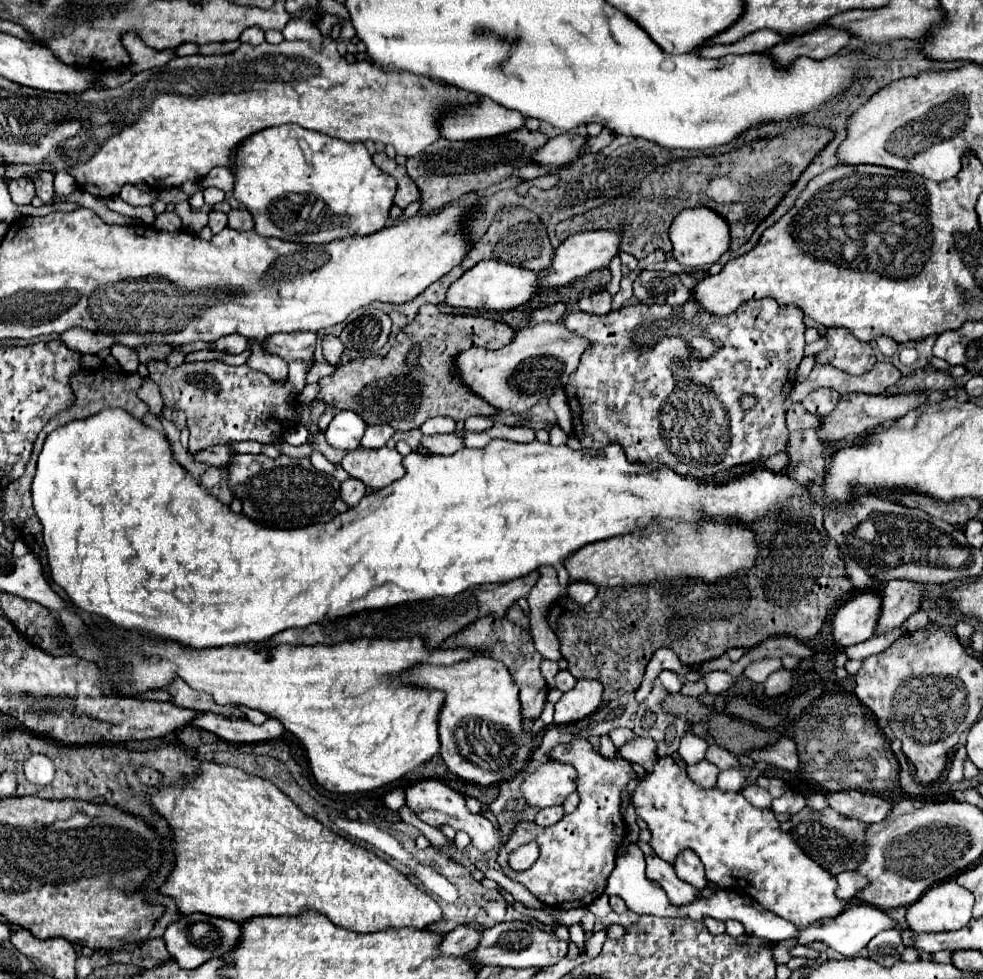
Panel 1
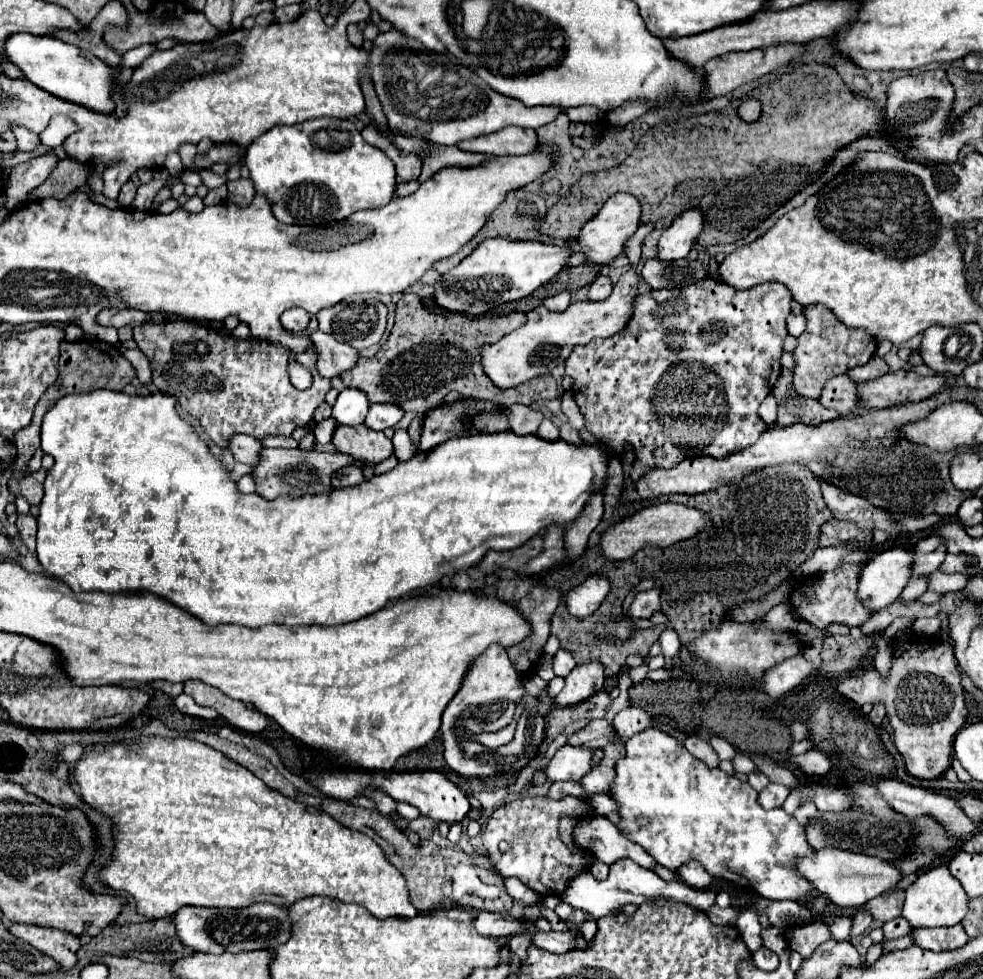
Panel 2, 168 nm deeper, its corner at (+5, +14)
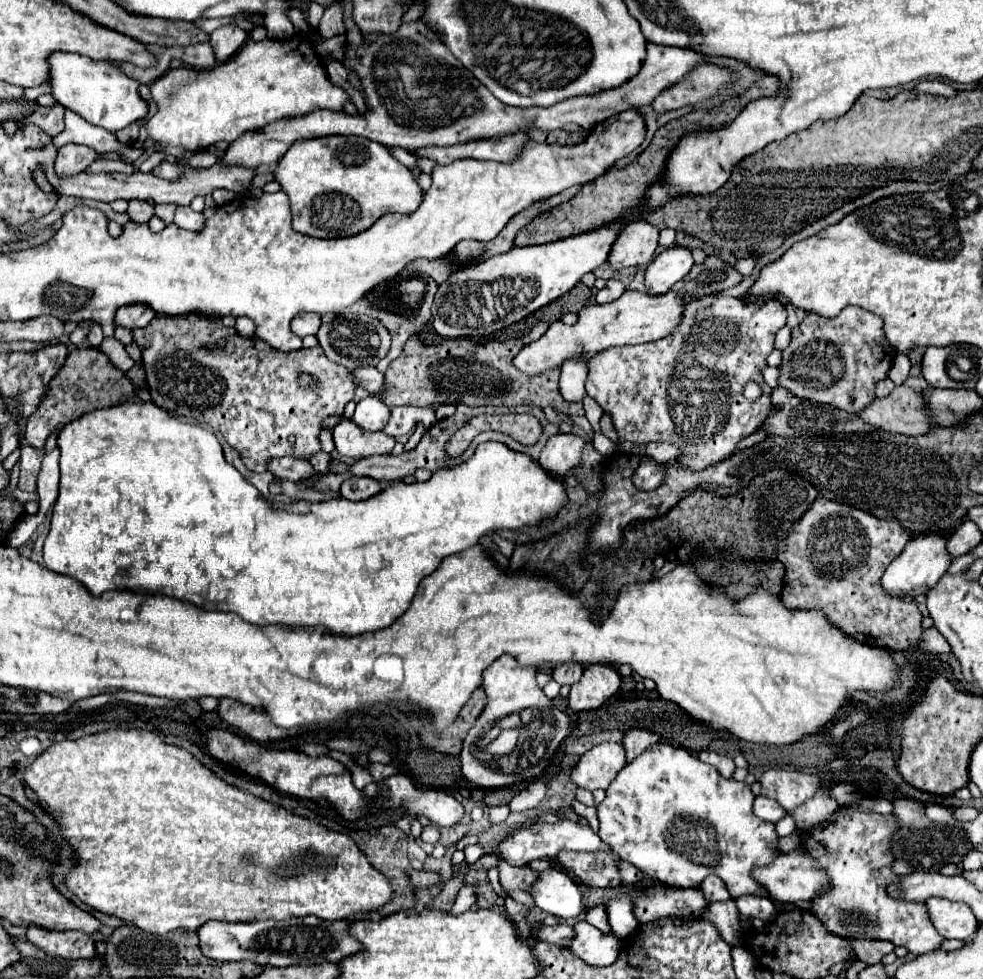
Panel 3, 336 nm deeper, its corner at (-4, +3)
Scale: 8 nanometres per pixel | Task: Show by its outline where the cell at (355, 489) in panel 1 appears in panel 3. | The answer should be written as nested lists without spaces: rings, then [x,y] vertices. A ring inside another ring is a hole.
[[[351,477],[341,485],[341,497],[349,501],[363,501],[381,491],[381,483],[371,477]]]

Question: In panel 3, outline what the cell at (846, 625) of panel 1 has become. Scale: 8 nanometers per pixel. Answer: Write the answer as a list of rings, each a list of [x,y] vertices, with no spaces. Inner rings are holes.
[[[923,535],[923,537],[911,539],[905,545],[905,549],[901,551],[901,555],[887,567],[883,581],[881,581],[883,589],[895,597],[901,593],[923,595],[939,581],[939,577],[943,577],[943,573],[949,569],[951,561],[953,561],[953,557],[947,557],[947,541],[941,535]]]

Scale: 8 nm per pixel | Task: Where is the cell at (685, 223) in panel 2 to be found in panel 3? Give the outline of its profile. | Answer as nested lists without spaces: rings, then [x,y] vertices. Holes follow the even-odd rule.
[[[671,247],[659,253],[645,269],[645,287],[649,295],[665,295],[671,287],[687,275],[693,267],[691,251],[685,247]]]

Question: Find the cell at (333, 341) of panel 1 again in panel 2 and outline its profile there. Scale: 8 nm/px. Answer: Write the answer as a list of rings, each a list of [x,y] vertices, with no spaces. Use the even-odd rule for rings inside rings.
[[[316,330],[310,336],[310,340],[314,342],[314,346],[318,350],[316,370],[318,370],[318,374],[322,374],[322,378],[334,378],[334,376],[342,374],[344,370],[350,370],[356,364],[358,350],[354,350],[350,344],[338,342],[338,340],[330,338],[330,334],[324,334],[320,330]]]

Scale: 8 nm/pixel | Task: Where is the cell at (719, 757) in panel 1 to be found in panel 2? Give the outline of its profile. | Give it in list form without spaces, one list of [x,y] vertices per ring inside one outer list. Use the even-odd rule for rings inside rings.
[[[736,752],[736,756],[732,758],[732,764],[734,764],[734,770],[742,772],[742,774],[750,774],[756,770],[756,764],[748,756],[744,756],[742,752]]]

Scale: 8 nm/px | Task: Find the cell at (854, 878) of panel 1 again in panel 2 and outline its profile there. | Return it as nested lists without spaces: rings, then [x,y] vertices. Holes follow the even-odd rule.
[[[824,848],[818,850],[814,858],[804,858],[802,862],[798,862],[798,872],[804,878],[808,878],[820,894],[828,896],[834,904],[842,908],[862,906],[868,900],[880,896],[882,892],[894,888],[896,882],[902,878],[900,872],[894,870],[894,866],[886,860],[848,852],[848,850],[838,850],[838,848]]]

